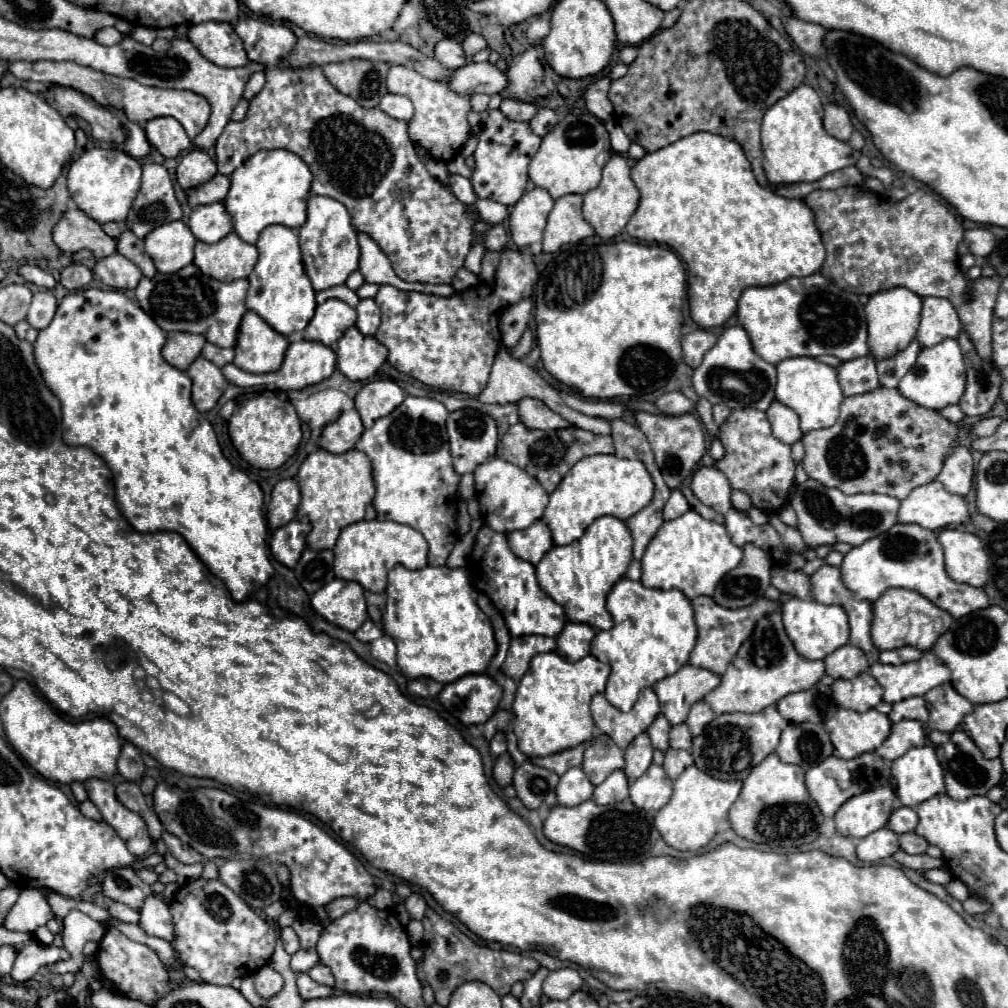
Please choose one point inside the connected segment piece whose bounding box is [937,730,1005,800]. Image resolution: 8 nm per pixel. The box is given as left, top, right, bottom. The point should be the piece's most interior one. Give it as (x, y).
(967, 773)

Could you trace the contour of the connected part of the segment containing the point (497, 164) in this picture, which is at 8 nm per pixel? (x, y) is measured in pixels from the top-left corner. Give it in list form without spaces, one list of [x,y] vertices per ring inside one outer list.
[[[499,108],[489,112],[489,120],[483,124],[477,150],[473,152],[475,168],[471,184],[477,198],[489,198],[505,206],[513,206],[527,188],[527,166],[539,150],[541,138],[531,130],[529,122],[507,118]]]

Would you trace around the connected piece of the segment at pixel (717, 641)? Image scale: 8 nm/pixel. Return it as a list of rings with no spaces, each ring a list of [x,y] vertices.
[[[699,596],[691,604],[695,610],[699,638],[697,638],[697,644],[689,656],[689,664],[711,670],[721,676],[727,670],[727,664],[735,658],[735,652],[739,650],[743,640],[747,640],[747,636],[751,636],[751,632],[755,630],[755,624],[763,616],[767,616],[767,612],[775,612],[775,608],[779,608],[781,602],[765,600],[763,596],[759,596],[759,600],[755,600],[755,604],[749,604],[747,608],[731,610],[731,608],[723,608],[723,606],[715,604],[715,600],[711,600],[711,596]]]

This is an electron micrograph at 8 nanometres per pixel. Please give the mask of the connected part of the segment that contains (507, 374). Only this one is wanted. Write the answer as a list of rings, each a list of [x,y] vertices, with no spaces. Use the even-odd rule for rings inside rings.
[[[501,346],[499,348],[499,354],[495,358],[495,364],[493,364],[493,370],[491,370],[491,378],[489,378],[489,384],[487,388],[479,394],[479,400],[481,402],[487,402],[487,404],[511,404],[511,402],[519,402],[521,398],[537,398],[541,402],[545,402],[553,412],[557,412],[559,416],[563,416],[569,424],[577,426],[577,428],[583,428],[583,430],[589,430],[589,432],[595,432],[595,434],[611,434],[611,424],[603,418],[593,418],[593,416],[585,416],[581,412],[575,412],[573,408],[569,408],[563,398],[559,396],[559,392],[547,384],[537,370],[533,370],[531,366],[523,364],[521,360],[515,360],[507,354],[507,348]]]

